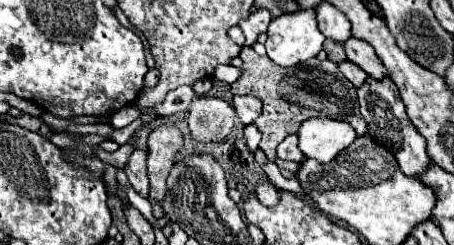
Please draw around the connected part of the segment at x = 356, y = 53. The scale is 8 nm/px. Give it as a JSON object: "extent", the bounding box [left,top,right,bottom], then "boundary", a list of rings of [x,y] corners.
{"extent":[345,37,389,81],"boundary":[[[351,37],[349,41],[345,41],[345,51],[347,51],[347,59],[351,63],[355,63],[357,67],[361,67],[375,81],[381,81],[381,79],[389,77],[389,71],[377,59],[373,47],[371,45],[365,45],[365,41],[357,41],[355,37]]]}

